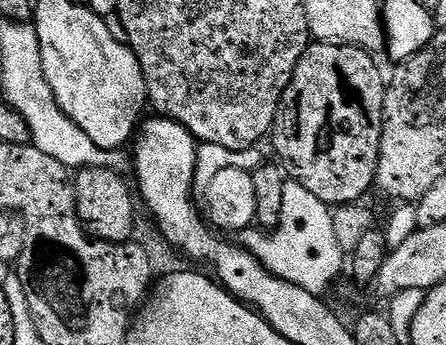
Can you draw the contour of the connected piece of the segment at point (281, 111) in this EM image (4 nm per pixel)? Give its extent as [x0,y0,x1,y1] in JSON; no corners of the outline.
[270,41,386,208]

